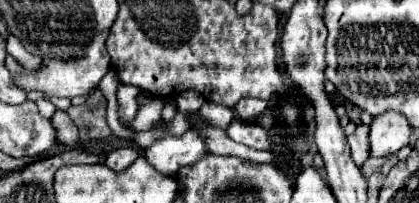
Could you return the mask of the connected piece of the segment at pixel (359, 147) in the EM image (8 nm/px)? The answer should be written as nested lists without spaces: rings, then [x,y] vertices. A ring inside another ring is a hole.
[[[358,125],[358,129],[348,137],[348,143],[352,147],[352,159],[360,167],[368,159],[368,127]]]

